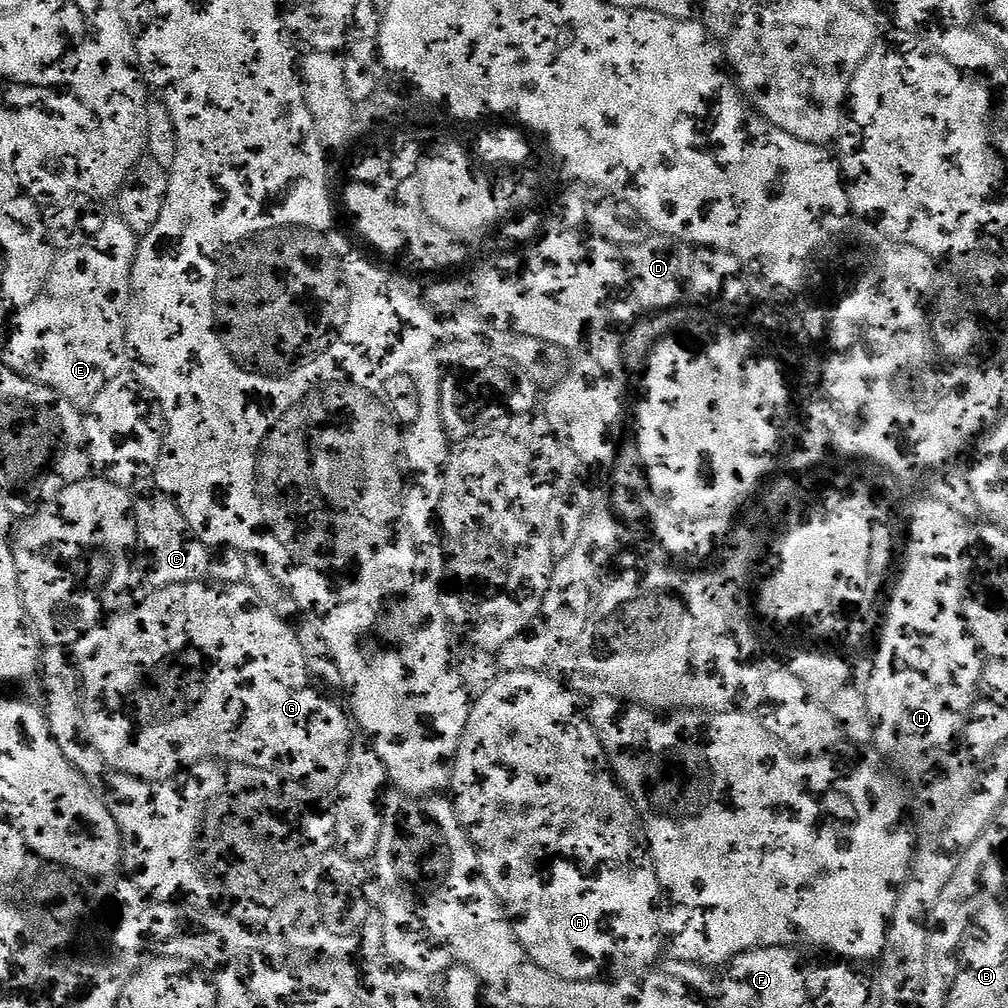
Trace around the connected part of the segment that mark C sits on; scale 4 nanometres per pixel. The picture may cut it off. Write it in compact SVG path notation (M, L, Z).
M149 486L135 493L132 516L136 519L136 543L148 559L148 580L153 589L178 586L208 576L212 561L208 545L193 534L186 518L182 518L182 510L178 510L176 503L161 488Z

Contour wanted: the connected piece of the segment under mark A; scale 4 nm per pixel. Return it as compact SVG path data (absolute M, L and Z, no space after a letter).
M500 672L494 684L485 693L477 695L468 709L466 730L462 730L456 757L452 759L450 796L458 818L468 829L468 836L476 848L480 872L486 882L490 882L490 890L494 890L504 903L504 911L512 921L514 934L518 934L518 942L522 942L526 954L530 954L542 970L550 970L550 974L558 974L558 978L594 980L603 973L600 972L603 968L624 964L627 960L637 960L640 966L655 965L652 963L660 952L660 936L662 940L662 912L656 909L660 900L662 904L662 889L642 831L640 814L632 803L632 797L621 788L620 781L612 773L602 742L579 702L577 693L567 684L545 672Z

